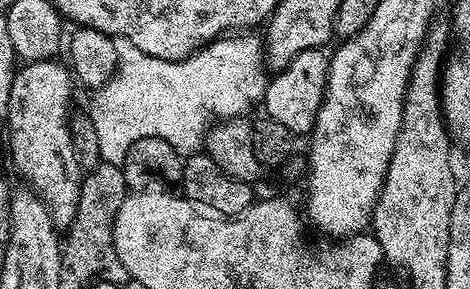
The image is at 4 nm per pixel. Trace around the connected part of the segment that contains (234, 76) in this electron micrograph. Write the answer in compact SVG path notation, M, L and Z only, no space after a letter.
M230 33L213 40L186 59L151 57L151 53L143 53L143 49L131 45L131 41L114 38L117 71L102 87L92 92L93 100L87 109L87 116L94 123L96 136L99 137L101 162L124 163L127 149L131 149L135 141L143 141L143 137L159 137L183 157L196 155L202 150L214 121L248 116L249 107L256 103L258 106L264 100L267 82L263 39L260 34L253 34L257 33Z

